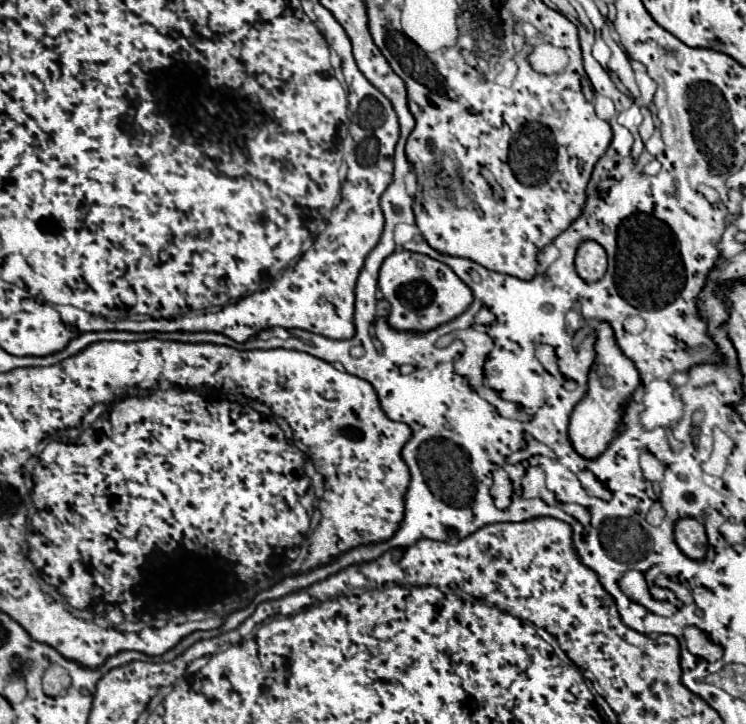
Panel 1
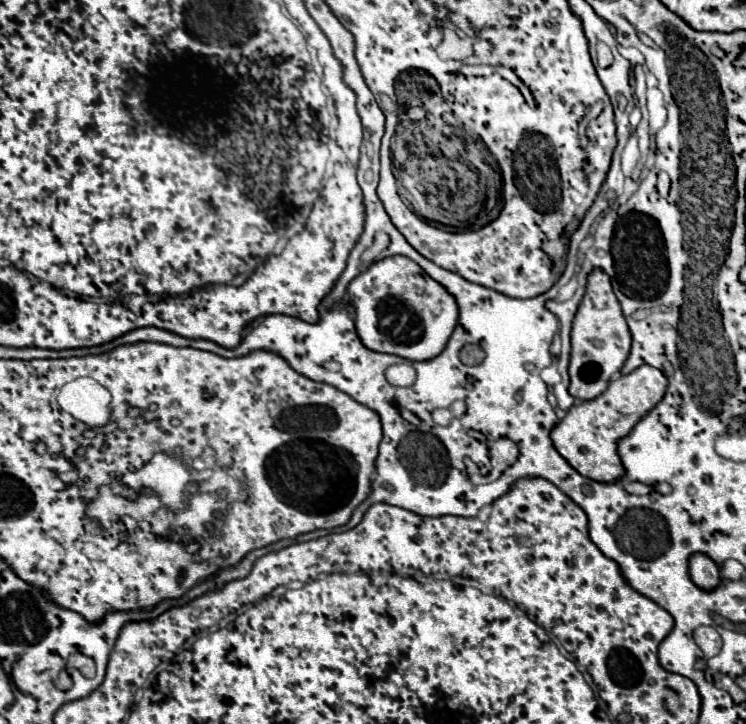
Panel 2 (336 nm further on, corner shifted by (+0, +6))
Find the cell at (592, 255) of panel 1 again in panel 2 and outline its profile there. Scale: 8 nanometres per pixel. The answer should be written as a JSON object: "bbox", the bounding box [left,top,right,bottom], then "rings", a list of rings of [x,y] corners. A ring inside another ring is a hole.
{"bbox":[569,268,631,400],"rings":[[[595,268],[587,278],[587,290],[573,320],[569,394],[577,400],[591,400],[599,396],[607,388],[611,374],[621,370],[623,362],[629,356],[629,348],[631,348],[631,334],[621,314],[621,306],[611,290],[609,276],[603,270]]]}

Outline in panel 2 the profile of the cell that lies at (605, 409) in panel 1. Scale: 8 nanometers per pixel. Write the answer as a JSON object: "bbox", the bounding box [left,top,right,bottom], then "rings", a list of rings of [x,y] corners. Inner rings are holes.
{"bbox":[551,366,667,482],"rings":[[[641,366],[631,374],[619,376],[609,382],[607,390],[593,400],[577,402],[567,416],[553,428],[551,440],[557,452],[583,476],[597,482],[613,482],[623,476],[623,464],[619,462],[617,442],[631,432],[631,428],[663,398],[667,378],[653,366]]]}

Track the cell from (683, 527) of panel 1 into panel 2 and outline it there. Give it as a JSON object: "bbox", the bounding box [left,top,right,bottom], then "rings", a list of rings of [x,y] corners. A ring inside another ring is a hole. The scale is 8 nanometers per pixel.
{"bbox":[689,554,721,590],"rings":[[[693,554],[691,556],[691,560],[689,560],[689,574],[691,574],[691,580],[699,588],[705,588],[705,590],[715,588],[721,582],[719,566],[707,554]]]}

